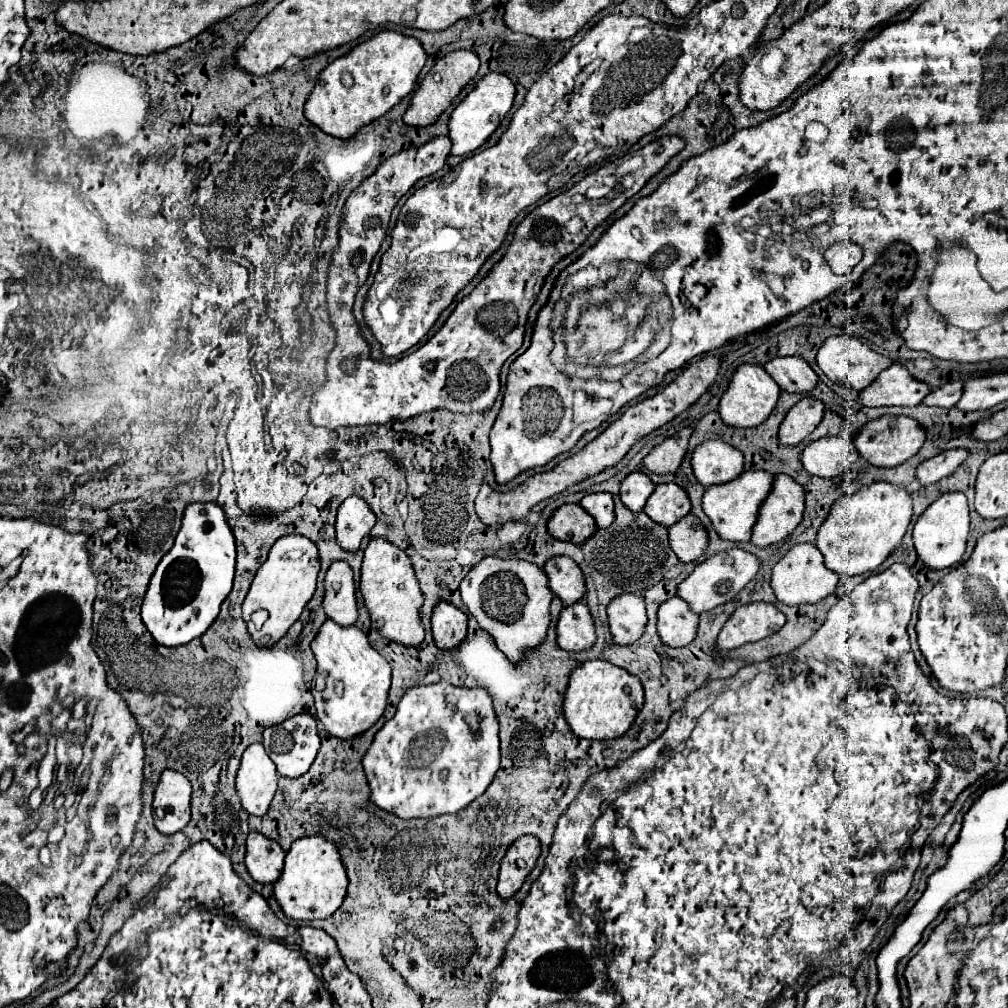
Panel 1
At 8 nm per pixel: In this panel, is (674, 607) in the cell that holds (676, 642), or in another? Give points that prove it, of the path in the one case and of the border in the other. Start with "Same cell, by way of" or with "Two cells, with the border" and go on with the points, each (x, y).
Same cell, by way of (673, 621)

